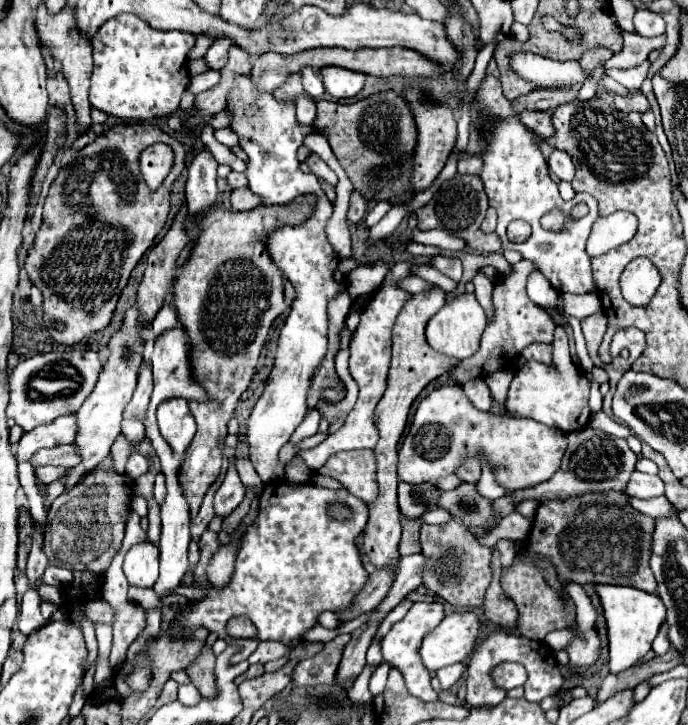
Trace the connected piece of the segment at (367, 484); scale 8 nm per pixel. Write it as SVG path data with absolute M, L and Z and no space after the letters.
M349 450L335 452L329 456L325 466L319 468L319 474L339 480L353 496L363 502L375 500L375 456L371 450Z

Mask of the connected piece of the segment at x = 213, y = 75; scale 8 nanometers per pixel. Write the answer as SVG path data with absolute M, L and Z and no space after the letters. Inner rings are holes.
M207 70L207 72L203 72L203 74L197 74L197 76L191 78L189 90L191 90L193 94L201 94L201 92L213 88L213 86L219 82L219 78L221 78L221 74L219 74L217 70Z

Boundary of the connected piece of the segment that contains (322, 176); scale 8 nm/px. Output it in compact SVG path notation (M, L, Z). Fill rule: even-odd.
M311 154L311 156L307 158L307 166L309 166L311 174L315 174L319 180L325 180L327 184L337 186L337 176L335 176L335 172L333 172L333 170L331 170L319 156Z

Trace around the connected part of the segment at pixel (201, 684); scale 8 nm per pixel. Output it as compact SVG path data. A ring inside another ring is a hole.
M203 648L199 652L199 658L195 658L187 666L187 676L195 684L195 688L201 692L205 698L215 698L217 689L215 676L213 676L213 664L215 664L215 654L211 648Z

